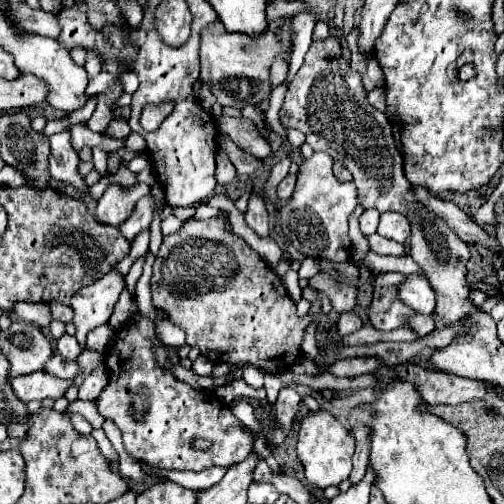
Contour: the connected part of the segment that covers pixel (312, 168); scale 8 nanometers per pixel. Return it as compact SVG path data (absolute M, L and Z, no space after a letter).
M315 152L313 158L303 160L297 172L297 184L291 200L281 206L281 228L285 238L305 256L329 258L345 262L351 258L351 240L347 236L347 220L355 210L357 188L353 182L339 182L331 172L333 160L325 152Z

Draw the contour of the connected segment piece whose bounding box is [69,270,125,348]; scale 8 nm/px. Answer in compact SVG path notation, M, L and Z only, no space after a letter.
M111 270L95 284L85 286L71 296L69 306L73 308L73 324L77 328L75 338L81 344L81 348L85 348L87 332L109 322L109 316L123 286L125 286L123 278Z

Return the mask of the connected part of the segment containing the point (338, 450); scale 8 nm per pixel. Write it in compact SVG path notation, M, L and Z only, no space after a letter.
M321 410L317 414L307 414L301 418L301 428L297 434L297 456L305 468L305 480L311 488L325 490L327 486L341 484L351 472L351 456L355 452L355 438L345 432L345 426L337 422L329 412Z

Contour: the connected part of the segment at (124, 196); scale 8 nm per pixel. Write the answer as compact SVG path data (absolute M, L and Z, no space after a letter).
M135 184L131 188L109 186L101 200L97 202L97 220L107 226L119 226L133 210L133 204L147 194L149 194L147 184Z

